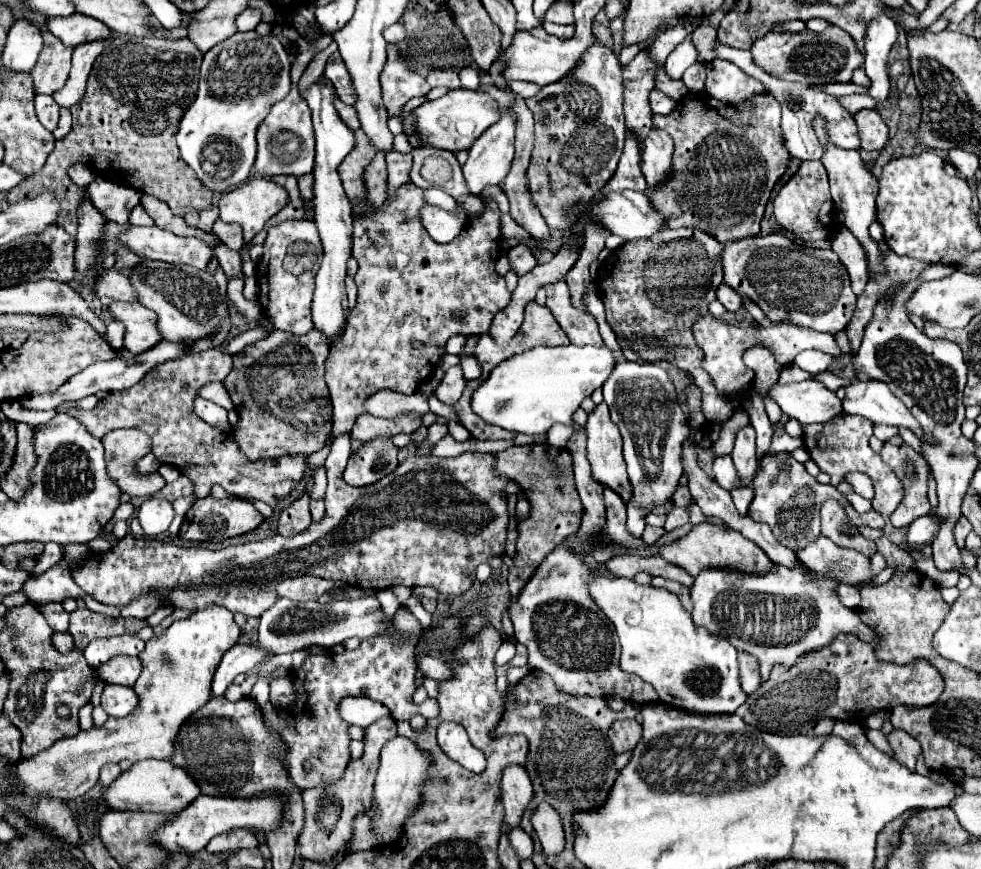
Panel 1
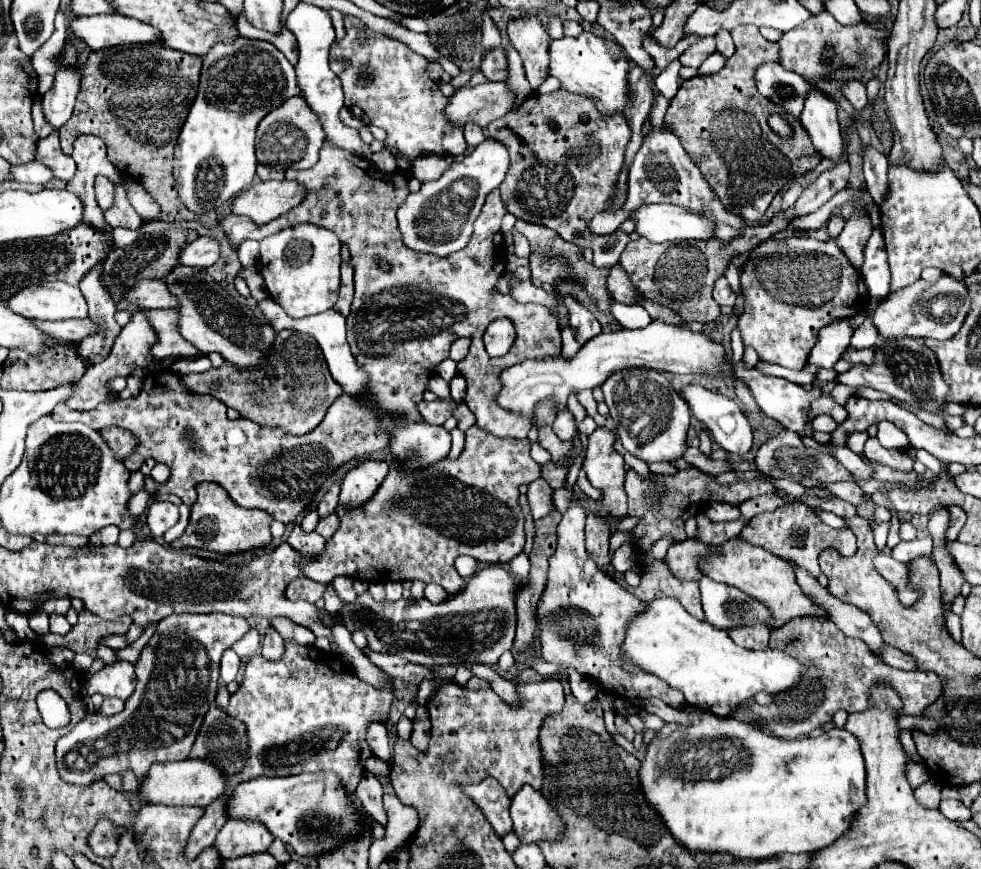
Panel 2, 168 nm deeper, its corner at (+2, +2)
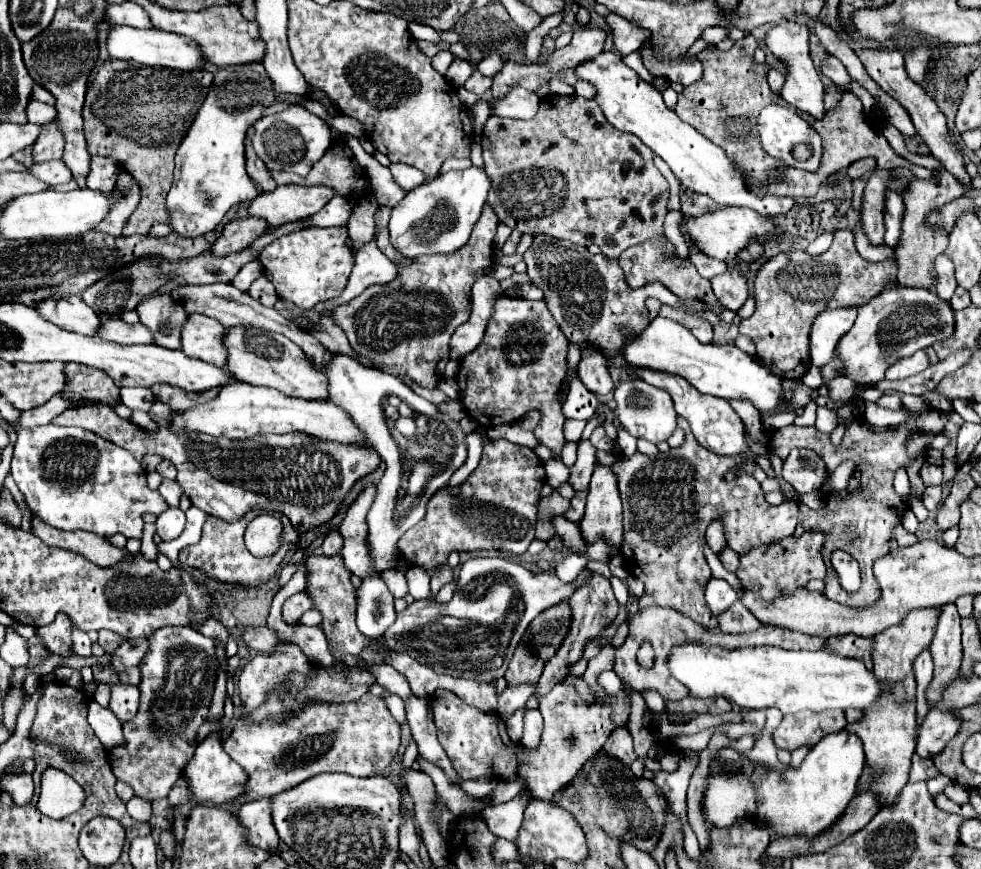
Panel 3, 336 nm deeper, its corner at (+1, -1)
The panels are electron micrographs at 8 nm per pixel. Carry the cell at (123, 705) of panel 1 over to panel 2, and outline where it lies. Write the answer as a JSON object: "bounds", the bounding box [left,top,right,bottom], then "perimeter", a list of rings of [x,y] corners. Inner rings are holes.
{"bounds":[96,698,124,716],"perimeter":[[[104,698],[102,706],[96,710],[96,714],[102,714],[102,716],[114,716],[118,712],[122,712],[124,708],[124,702],[122,700],[114,700],[114,698]]]}

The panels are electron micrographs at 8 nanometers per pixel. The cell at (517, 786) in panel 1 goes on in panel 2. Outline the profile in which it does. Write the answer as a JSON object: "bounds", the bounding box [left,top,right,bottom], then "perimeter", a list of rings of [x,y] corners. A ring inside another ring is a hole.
{"bounds":[510,786,566,842],"perimeter":[[[526,786],[514,798],[510,806],[510,816],[514,822],[514,832],[520,842],[540,842],[558,840],[566,826],[558,812],[548,804],[542,792]]]}

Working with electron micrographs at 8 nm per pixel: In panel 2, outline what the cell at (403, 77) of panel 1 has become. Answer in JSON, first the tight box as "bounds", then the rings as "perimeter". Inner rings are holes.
{"bounds":[330,14,468,170],"perimeter":[[[344,14],[346,36],[334,40],[330,46],[330,68],[342,82],[344,106],[348,110],[362,110],[370,124],[386,130],[386,140],[392,148],[398,148],[398,168],[406,170],[408,158],[416,158],[424,152],[442,152],[442,154],[464,154],[468,148],[464,140],[462,126],[450,124],[446,120],[448,96],[440,92],[440,84],[430,80],[426,74],[428,60],[404,42],[368,30],[360,18]],[[360,34],[366,34],[364,42]]]}

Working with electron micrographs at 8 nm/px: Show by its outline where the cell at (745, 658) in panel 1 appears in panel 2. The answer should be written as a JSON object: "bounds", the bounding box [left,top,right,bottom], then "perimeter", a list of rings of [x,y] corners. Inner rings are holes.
{"bounds":[728,622,770,648],"perimeter":[[[756,622],[752,626],[738,626],[738,628],[732,628],[728,630],[730,638],[738,644],[738,646],[744,646],[744,648],[766,648],[768,646],[768,636],[770,636],[770,630]]]}

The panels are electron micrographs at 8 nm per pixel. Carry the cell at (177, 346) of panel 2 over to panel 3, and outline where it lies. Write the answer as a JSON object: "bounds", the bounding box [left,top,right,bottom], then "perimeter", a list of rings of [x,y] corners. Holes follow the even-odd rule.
{"bounds":[181,313,227,367],"perimeter":[[[191,313],[181,327],[181,349],[187,357],[203,359],[215,367],[225,367],[227,351],[223,349],[223,325],[211,317]]]}

